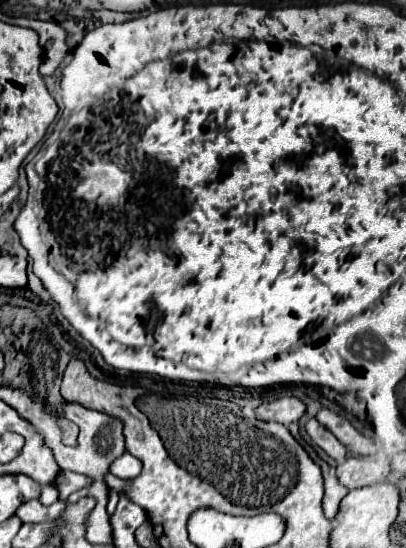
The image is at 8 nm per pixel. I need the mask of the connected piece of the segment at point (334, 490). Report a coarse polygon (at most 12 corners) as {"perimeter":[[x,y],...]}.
{"perimeter":[[306,445],[324,473],[324,515],[332,521],[348,489],[336,481],[334,469]]}

